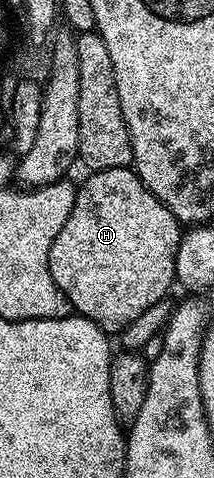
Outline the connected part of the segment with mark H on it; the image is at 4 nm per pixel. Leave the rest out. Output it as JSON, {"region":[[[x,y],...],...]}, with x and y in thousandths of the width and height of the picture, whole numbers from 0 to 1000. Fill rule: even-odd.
{"region":[[[603,349],[444,358],[402,364],[402,368],[402,374],[360,391],[350,437],[332,437],[332,454],[313,454],[313,471],[294,471],[294,479],[276,479],[276,496],[257,496],[257,504],[238,513],[238,529],[229,531],[238,579],[257,579],[257,596],[276,596],[285,611],[318,621],[327,644],[355,657],[388,667],[421,667],[449,684],[472,686],[495,697],[561,697],[593,680],[612,680],[612,672],[631,672],[631,663],[650,663],[650,655],[668,655],[668,646],[706,646],[706,638],[724,638],[748,626],[766,626],[794,615],[785,611],[790,598],[813,598],[827,582],[818,538],[846,510],[855,475],[799,446],[799,437],[780,437],[780,429],[762,429],[762,421],[729,416],[687,395],[687,387],[668,387],[640,360]]]}

